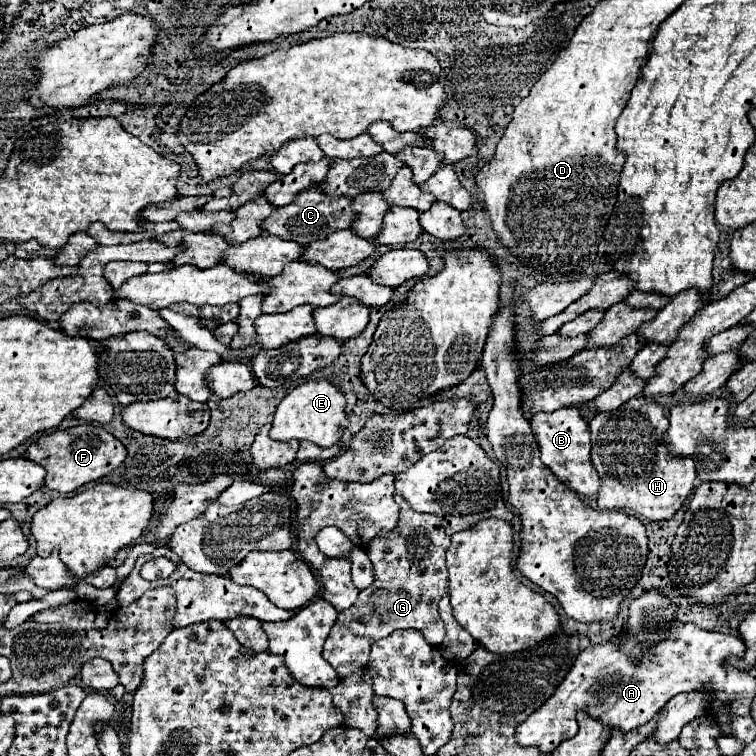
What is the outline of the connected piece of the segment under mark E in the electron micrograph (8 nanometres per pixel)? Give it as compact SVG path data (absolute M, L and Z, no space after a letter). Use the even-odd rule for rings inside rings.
M316 379L310 383L302 383L298 387L294 387L278 405L274 421L272 421L272 439L276 441L312 441L320 447L332 447L340 441L344 429L348 427L348 419L346 419L346 397L340 391L340 387L336 387L334 383L330 383L328 379Z

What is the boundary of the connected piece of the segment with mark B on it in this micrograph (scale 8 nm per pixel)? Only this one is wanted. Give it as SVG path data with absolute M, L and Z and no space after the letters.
M564 407L554 413L534 413L530 417L534 437L538 441L542 461L570 489L582 497L592 497L600 489L600 477L590 461L590 431L578 407Z

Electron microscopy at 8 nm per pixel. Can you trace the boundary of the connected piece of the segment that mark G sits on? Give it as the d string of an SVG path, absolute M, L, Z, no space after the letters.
M394 493L394 499L400 505L400 523L388 535L382 535L380 539L376 539L376 543L368 543L368 547L366 547L366 553L374 565L376 581L370 587L366 587L364 591L360 591L356 603L350 609L346 609L338 615L338 619L330 631L330 637L324 643L322 657L336 669L336 673L340 677L346 677L358 669L364 669L368 663L372 643L376 639L386 637L388 633L392 633L396 629L418 627L418 631L424 635L424 639L428 639L428 643L434 643L434 645L442 643L442 639L444 639L444 623L438 615L438 601L448 593L448 571L446 571L444 555L446 555L446 549L450 547L450 537L444 533L440 519L436 519L434 515L414 511L404 501L404 497L400 497L400 493Z

